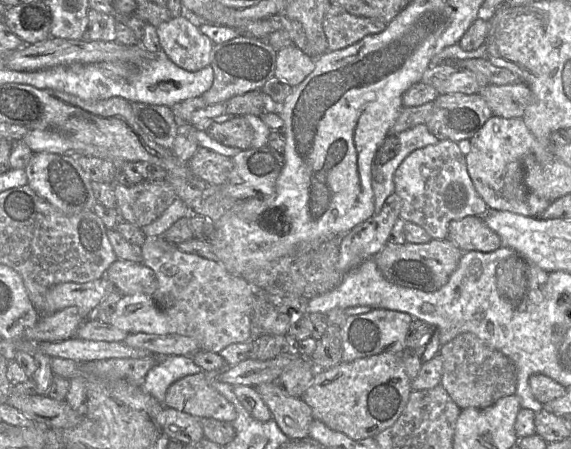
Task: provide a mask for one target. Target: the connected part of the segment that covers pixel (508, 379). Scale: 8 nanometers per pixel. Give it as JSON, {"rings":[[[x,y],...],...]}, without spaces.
{"rings":[[[462,333],[440,347],[443,362],[442,387],[461,409],[485,408],[500,398],[515,394],[517,370],[505,354],[473,333]]]}

